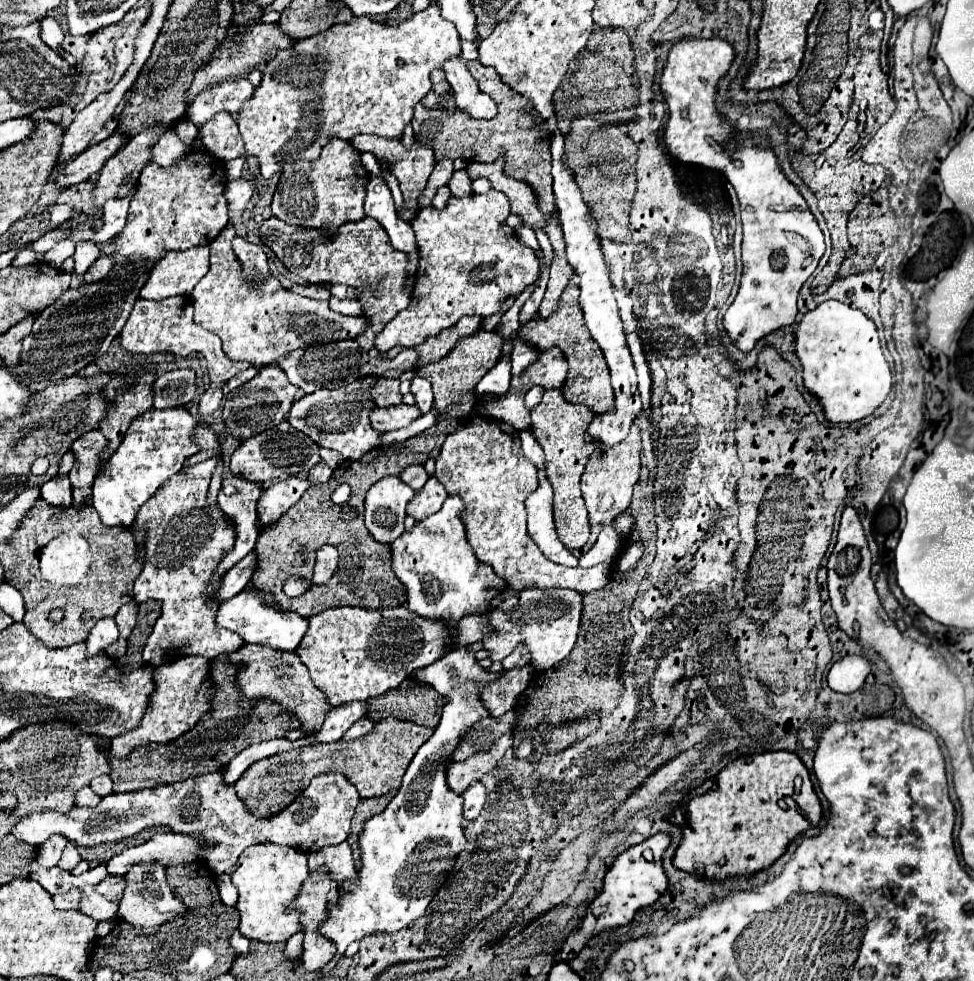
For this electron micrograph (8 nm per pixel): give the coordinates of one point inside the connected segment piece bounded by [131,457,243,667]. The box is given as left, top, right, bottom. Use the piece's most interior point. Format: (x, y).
(185, 538)

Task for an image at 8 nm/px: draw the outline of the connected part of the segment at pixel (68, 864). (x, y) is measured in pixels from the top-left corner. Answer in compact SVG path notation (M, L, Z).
M69 841L65 851L63 851L63 857L59 861L59 868L65 871L71 871L79 861L82 861L79 851L77 851L77 845L74 841Z

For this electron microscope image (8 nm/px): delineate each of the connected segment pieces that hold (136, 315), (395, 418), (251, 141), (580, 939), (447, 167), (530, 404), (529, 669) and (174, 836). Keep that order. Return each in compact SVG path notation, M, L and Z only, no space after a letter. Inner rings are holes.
M173 297L173 299L165 299L165 301L137 299L125 327L119 333L119 347L121 347L121 351L143 353L143 355L161 353L161 351L181 355L181 357L187 357L189 353L193 352L203 355L207 359L211 387L201 395L199 415L211 415L213 411L217 411L221 407L221 401L223 401L221 387L223 387L223 383L239 373L237 369L233 369L235 361L225 359L225 353L221 351L219 337L195 325L193 305L191 305L189 297Z
M395 405L393 409L375 409L373 417L371 417L371 425L375 431L383 433L383 431L393 431L393 429L403 429L409 423L413 423L415 419L421 417L421 411L417 405Z
M431 3L425 11L411 19L389 27L369 17L355 17L349 23L337 23L323 33L301 39L267 63L261 85L239 113L239 133L245 141L245 151L259 159L263 179L271 179L285 165L297 161L315 161L323 145L333 139L353 139L359 133L399 139L413 117L413 107L429 91L429 73L439 69L449 59L461 59L461 39L453 23L441 17L441 9Z
M657 833L617 857L617 861L611 865L611 869L605 875L603 891L589 905L589 913L585 915L585 921L581 923L581 927L569 935L569 939L561 947L561 953L557 953L557 961L571 961L587 945L589 939L593 939L605 931L629 925L633 921L633 917L637 915L637 911L653 905L667 891L669 879L661 865L661 857L669 845L671 845L671 835Z
M443 159L443 161L439 161L439 163L435 165L435 169L433 169L433 173L431 173L431 177L429 177L429 183L427 183L427 187L425 187L425 191L423 191L423 193L419 195L419 199L417 199L419 209L431 205L431 199L435 197L437 189L443 187L443 185L447 185L449 179L451 179L451 175L453 175L453 161L451 161L451 159Z
M537 385L537 387L529 389L529 391L527 391L527 395L525 395L525 407L527 407L529 411L533 411L533 409L541 403L543 393L545 393L545 389L543 389L541 385Z
M525 665L521 669L511 669L511 671L501 671L501 677L493 685L483 689L481 697L491 717L501 717L505 711L515 707L517 697L527 689L527 683L533 673L535 673L533 665Z
M157 833L139 847L129 847L107 861L111 875L125 875L133 863L161 861L165 867L189 863L201 853L201 843L195 837L179 833Z

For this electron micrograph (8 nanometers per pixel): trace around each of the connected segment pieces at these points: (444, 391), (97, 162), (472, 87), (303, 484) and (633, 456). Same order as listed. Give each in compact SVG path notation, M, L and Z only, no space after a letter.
M481 329L479 333L473 333L473 337L465 337L465 341L459 341L457 347L447 357L443 357L441 361L417 369L419 377L425 377L427 381L431 381L433 393L435 393L435 409L443 411L445 413L443 417L463 419L469 415L469 411L475 403L473 387L481 381L481 377L491 367L495 367L495 363L499 359L501 345L503 345L503 339L495 331L483 331Z
M115 131L111 137L107 137L105 141L87 147L79 157L75 157L63 173L57 175L59 185L69 187L69 185L77 185L83 181L93 179L93 175L97 175L103 165L121 149L121 145L127 141L127 135Z
M449 61L449 65L443 67L447 73L447 81L455 91L457 107L471 115L473 119L489 119L493 113L497 113L495 101L479 91L477 81L471 77L471 73L465 67L465 61Z
M297 477L279 481L279 483L271 485L269 489L265 489L261 493L259 505L257 505L261 525L275 523L293 503L297 503L297 499L301 499L301 495L307 489L309 489L309 481L297 479Z
M633 425L627 439L617 445L601 445L597 443L593 455L589 457L587 469L581 477L581 493L583 501L589 511L589 523L591 525L609 525L613 519L623 513L629 507L631 493L635 483L639 481L639 469L641 469L641 433L639 427Z

